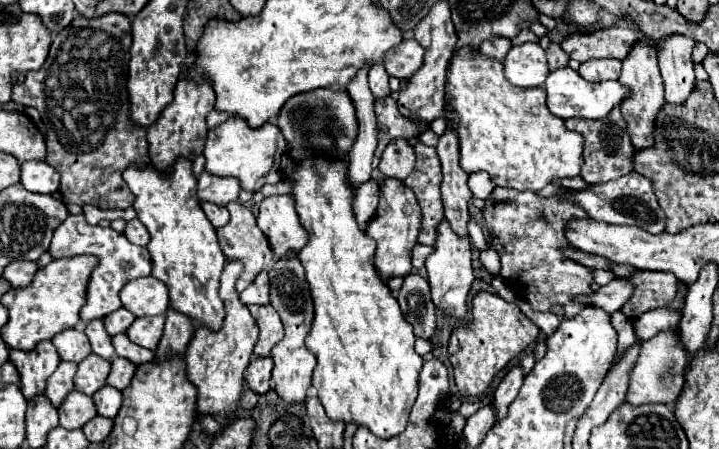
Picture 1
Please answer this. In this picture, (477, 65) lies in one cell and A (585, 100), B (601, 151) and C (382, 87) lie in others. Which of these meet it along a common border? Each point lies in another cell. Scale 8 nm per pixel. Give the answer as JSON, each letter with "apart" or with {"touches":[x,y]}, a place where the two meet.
{"A":{"touches":[547,108]},"B":{"touches":[583,143]},"C":"apart"}

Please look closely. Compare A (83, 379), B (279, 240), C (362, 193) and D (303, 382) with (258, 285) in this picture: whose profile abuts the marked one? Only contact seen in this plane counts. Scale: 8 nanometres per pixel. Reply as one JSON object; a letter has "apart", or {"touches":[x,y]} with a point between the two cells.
{"A":"apart","B":"apart","C":"apart","D":{"touches":[269,286]}}

